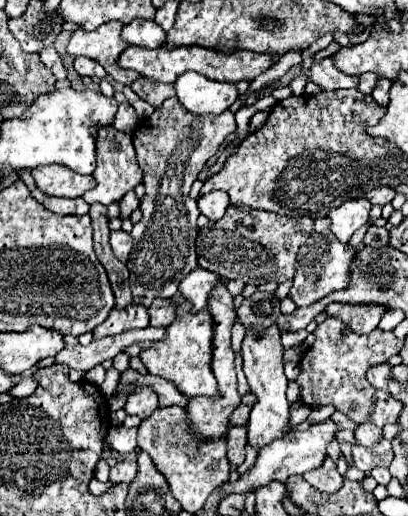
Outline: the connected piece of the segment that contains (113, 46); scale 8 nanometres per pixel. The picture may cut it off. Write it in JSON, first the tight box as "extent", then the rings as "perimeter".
{"extent":[67,21,141,85],"perimeter":[[[107,21],[105,25],[97,27],[95,31],[83,31],[75,29],[71,33],[67,53],[73,57],[89,57],[105,67],[105,71],[113,77],[113,81],[121,85],[131,85],[137,77],[141,77],[137,71],[127,71],[117,65],[117,57],[121,51],[125,51],[129,45],[119,37],[123,23],[121,21]]]}

